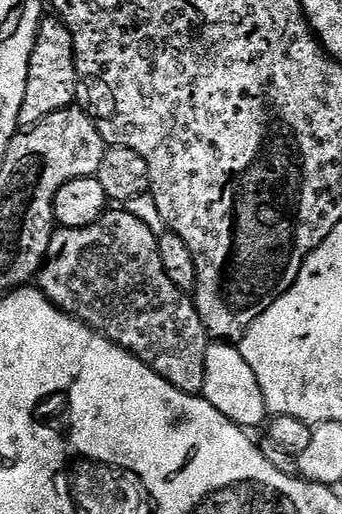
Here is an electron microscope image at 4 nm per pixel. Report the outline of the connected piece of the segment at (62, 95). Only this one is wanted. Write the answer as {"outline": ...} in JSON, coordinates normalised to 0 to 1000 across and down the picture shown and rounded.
{"outline":[[[132,31],[120,39],[117,58],[105,70],[105,89],[88,107],[76,185],[64,193],[56,249],[79,255],[123,232],[135,232],[135,224],[158,224],[158,216],[213,210],[222,195],[222,109],[211,70],[173,33]]]}

